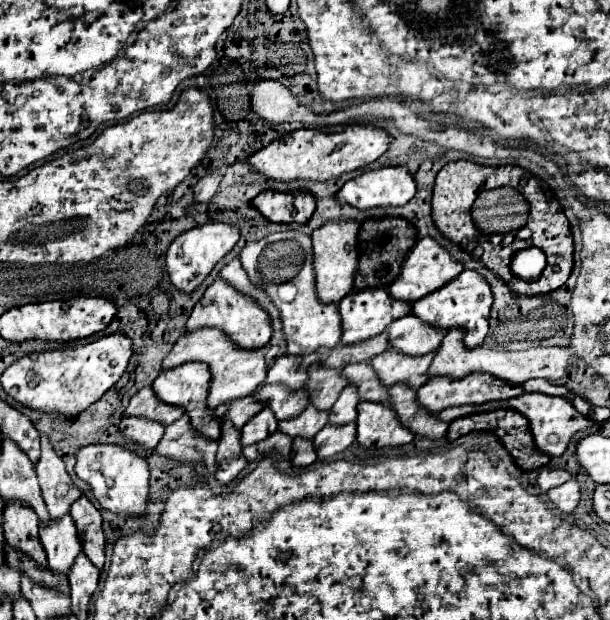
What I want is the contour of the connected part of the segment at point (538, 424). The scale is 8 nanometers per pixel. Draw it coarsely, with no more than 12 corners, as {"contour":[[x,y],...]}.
{"contour":[[524,393],[504,401],[448,407],[446,423],[512,407],[530,421],[536,445],[562,455],[594,421],[564,397]]}

